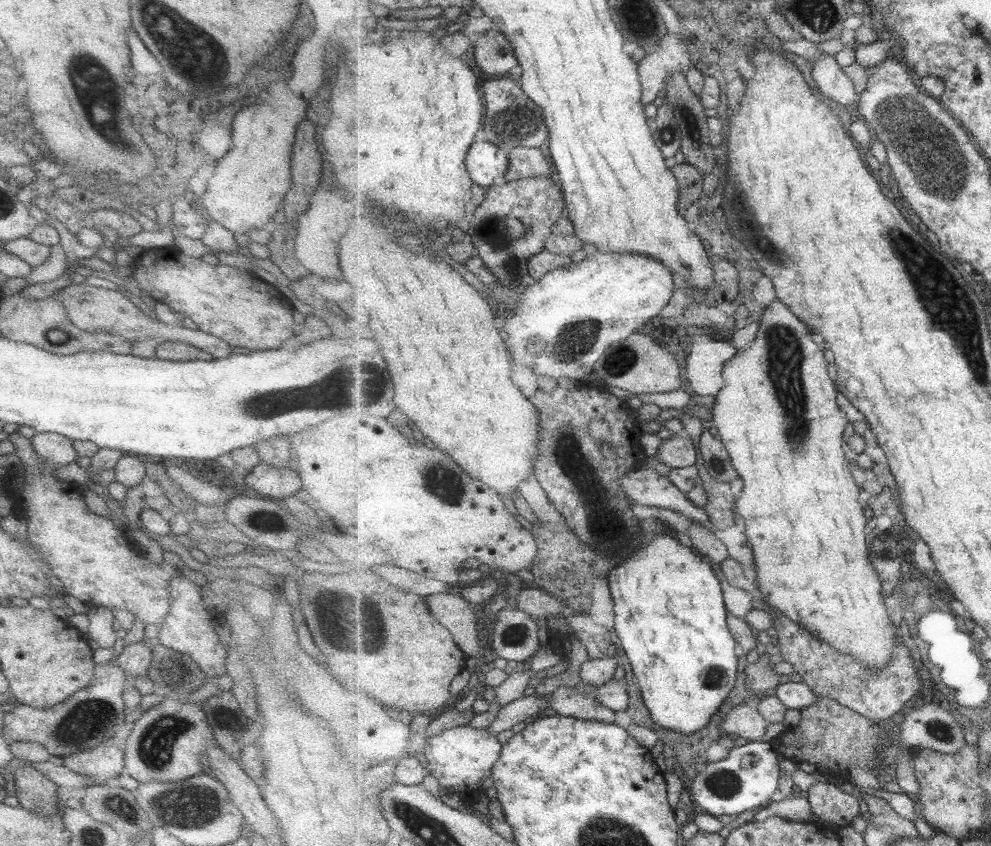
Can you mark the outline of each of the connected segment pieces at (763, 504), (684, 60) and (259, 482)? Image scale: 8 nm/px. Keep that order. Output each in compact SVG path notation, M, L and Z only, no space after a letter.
M775 298L768 307L764 308L760 322L761 330L759 330L757 340L753 342L753 348L746 348L747 352L740 350L741 354L725 365L726 385L715 398L711 421L713 422L712 429L726 444L734 467L744 482L742 495L736 500L735 513L738 522L745 527L748 545L752 547L755 554L755 563L758 569L756 582L761 589L761 601L767 601L773 609L777 609L779 613L795 620L797 625L809 630L809 633L821 638L821 641L829 642L829 645L839 652L856 656L869 670L880 670L880 668L886 667L895 652L899 630L889 620L891 616L889 616L886 597L883 596L883 584L871 564L872 561L869 560L866 530L870 519L863 512L863 506L859 502L861 490L853 480L853 474L849 468L851 464L843 452L843 448L846 447L843 442L843 432L845 432L845 426L849 420L841 410L840 404L837 403L837 394L840 392L837 392L835 382L829 378L825 354L819 349L817 342L811 340L811 333L813 333L809 332L811 328L808 328L808 325L787 304L783 304L778 298Z
M669 32L659 41L658 47L652 53L645 54L639 63L641 84L644 86L641 102L646 107L649 103L653 103L655 98L664 95L665 84L667 84L667 79L671 77L671 74L676 72L688 74L693 67L693 58L691 58L691 52L689 52L689 47L685 44L683 37Z
M259 462L251 470L244 478L244 483L258 496L281 502L302 488L298 473L289 467L274 467Z

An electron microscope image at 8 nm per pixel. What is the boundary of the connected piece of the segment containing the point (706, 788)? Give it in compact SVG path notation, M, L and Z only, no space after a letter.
M750 741L746 745L736 746L730 757L721 762L709 762L695 778L692 784L691 798L713 817L743 814L747 810L768 806L775 792L779 790L781 780L779 754L768 742Z

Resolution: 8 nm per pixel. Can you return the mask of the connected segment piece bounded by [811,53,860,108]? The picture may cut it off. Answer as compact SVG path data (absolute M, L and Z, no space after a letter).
M821 53L812 64L812 78L816 83L820 93L833 101L836 101L839 106L847 107L850 104L857 104L860 98L855 92L855 84L851 82L851 78L843 72L843 67L835 55Z

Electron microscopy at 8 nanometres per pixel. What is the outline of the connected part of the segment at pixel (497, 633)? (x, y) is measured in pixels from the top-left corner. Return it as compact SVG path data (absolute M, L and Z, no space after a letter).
M504 609L495 618L492 641L492 647L499 657L504 658L506 661L515 660L521 665L523 660L531 658L540 648L539 628L537 628L535 617L526 614L520 609Z

